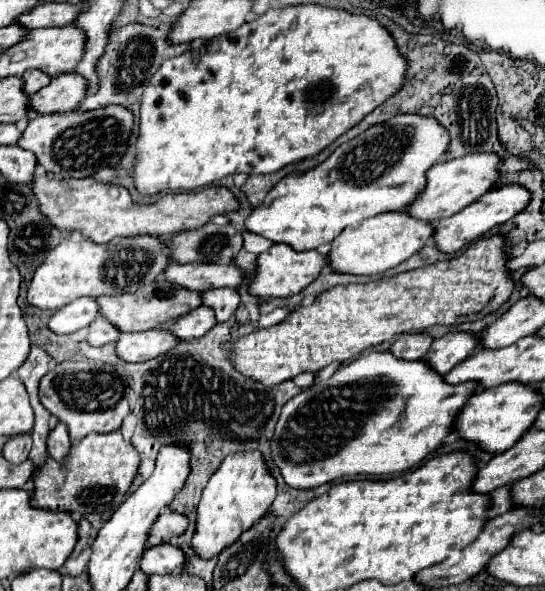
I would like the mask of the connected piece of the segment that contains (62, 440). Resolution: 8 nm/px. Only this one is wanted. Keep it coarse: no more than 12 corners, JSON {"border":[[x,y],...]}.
{"border":[[59,422],[47,440],[49,456],[65,462],[71,440],[67,424]]}

